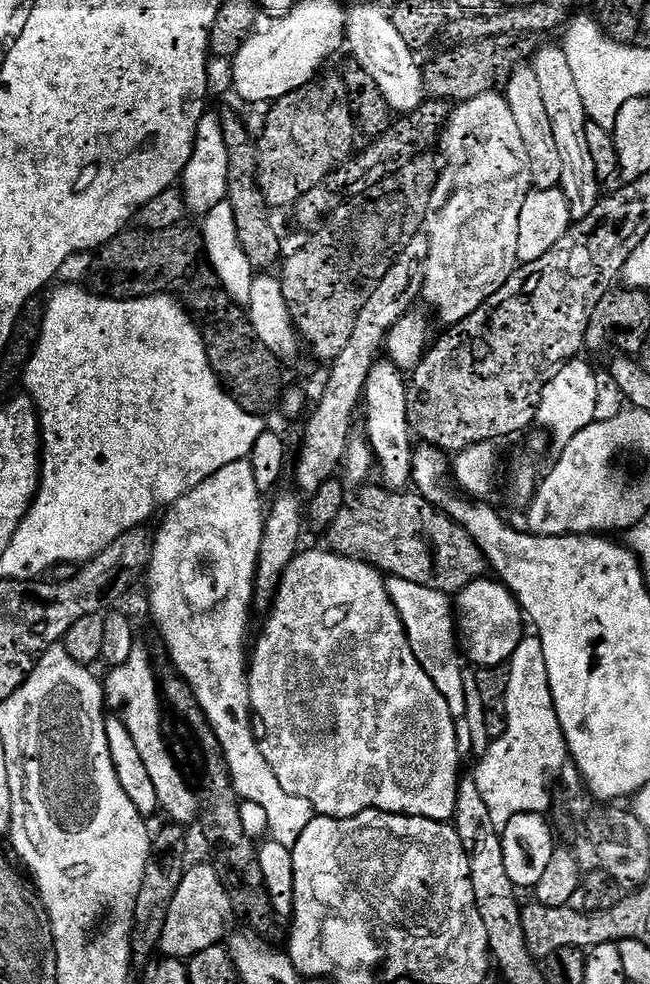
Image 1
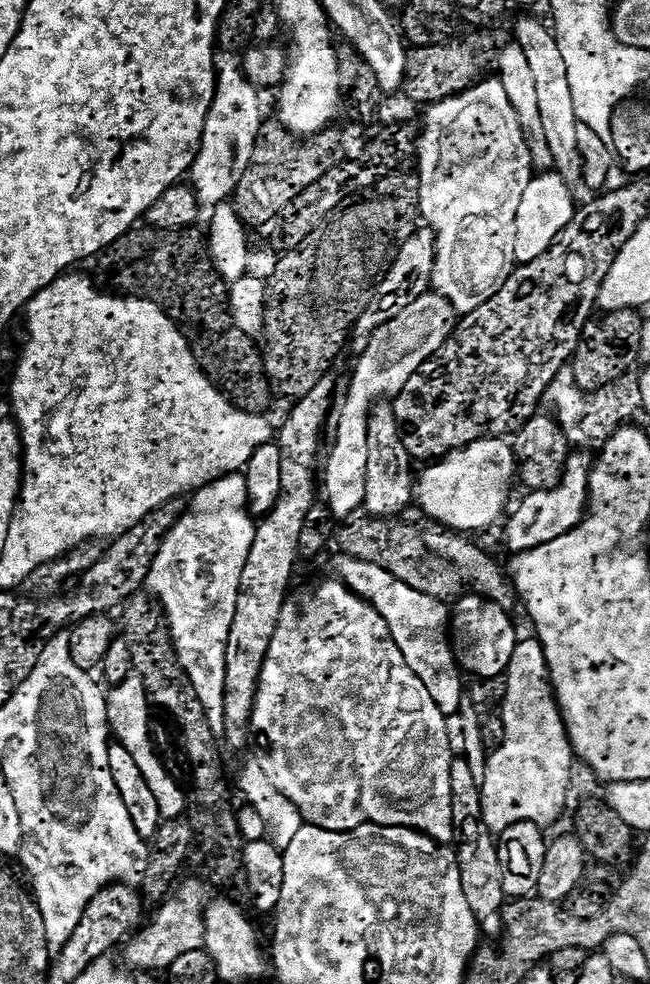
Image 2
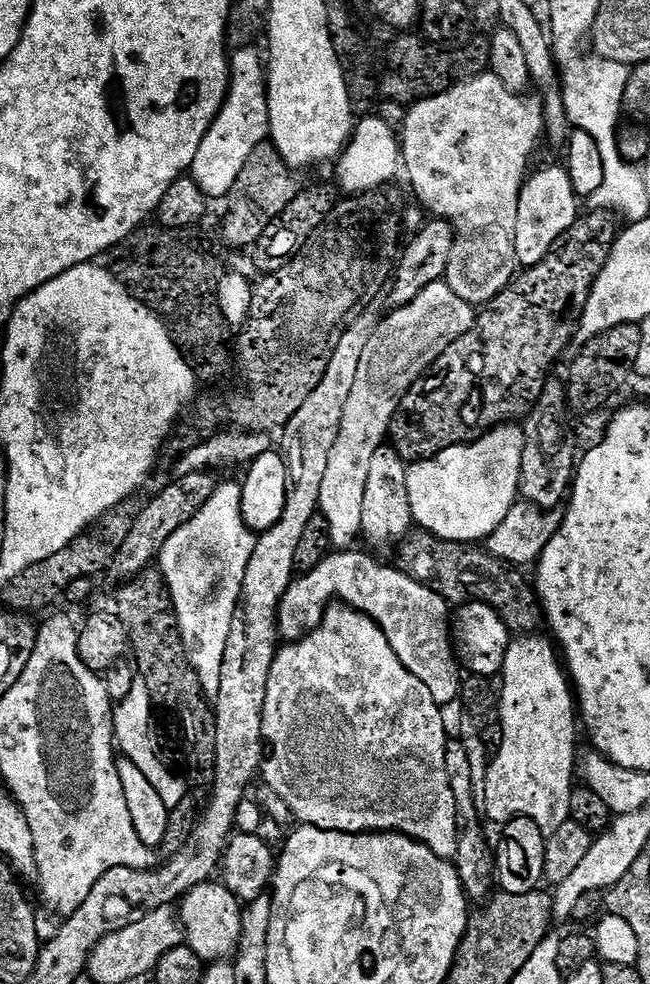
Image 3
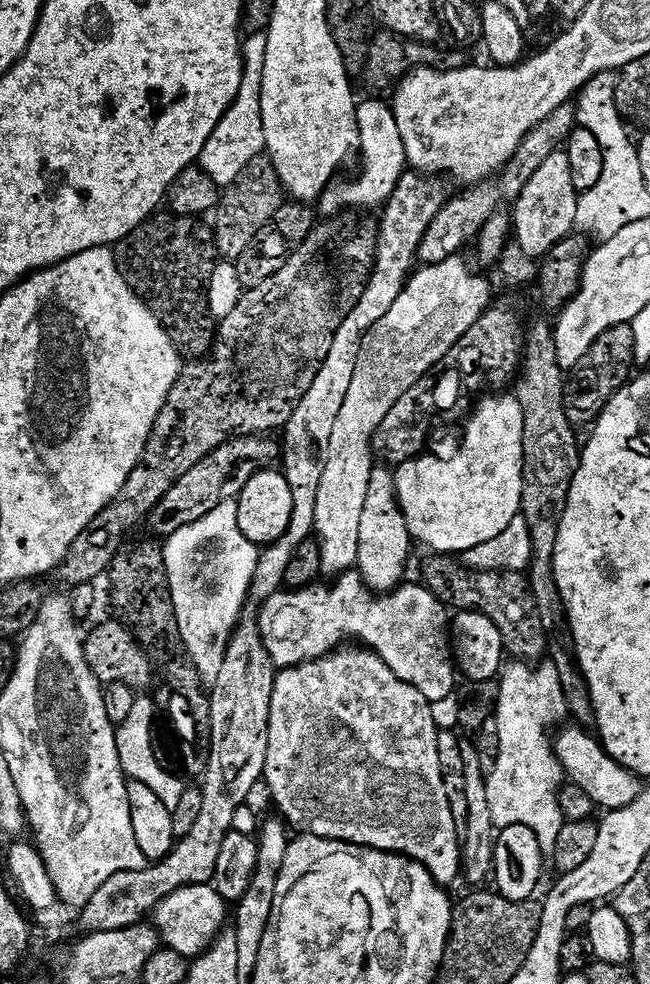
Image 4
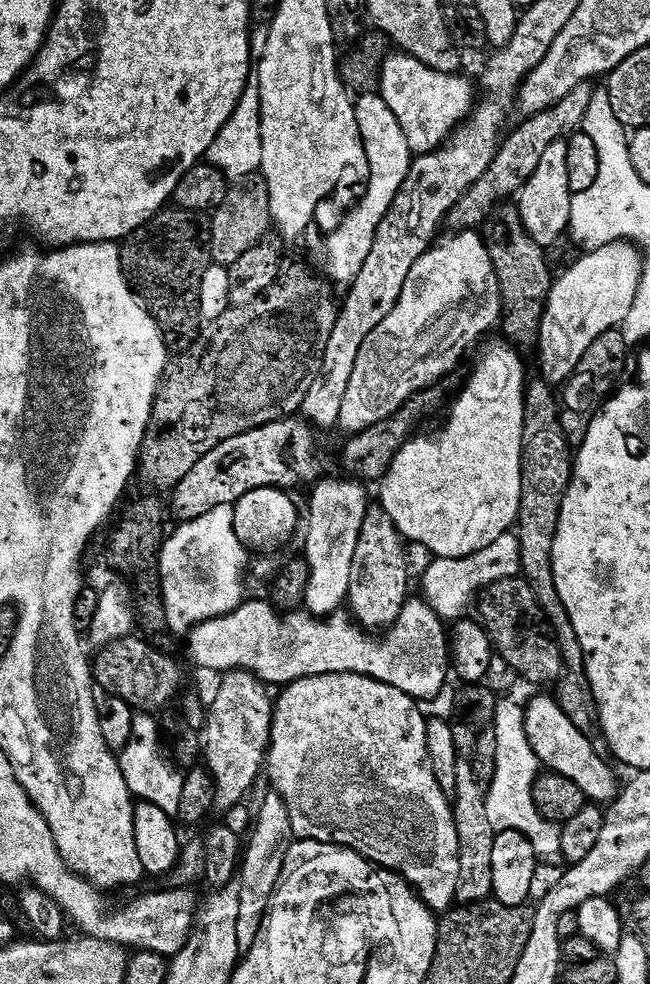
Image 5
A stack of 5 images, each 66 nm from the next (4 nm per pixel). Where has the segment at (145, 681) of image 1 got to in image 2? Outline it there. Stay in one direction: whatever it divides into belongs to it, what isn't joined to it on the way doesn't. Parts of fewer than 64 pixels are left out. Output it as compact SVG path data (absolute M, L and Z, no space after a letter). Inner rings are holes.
M135 674L130 675L120 685L113 687L107 693L108 698L108 727L111 735L126 750L130 750L130 758L142 770L142 778L146 778L146 786L154 793L158 802L158 810L164 820L178 819L186 812L186 792L180 789L180 784L168 773L166 765L160 761L156 748L152 745L152 728L148 725L148 704L150 708L150 693L144 687L142 678Z

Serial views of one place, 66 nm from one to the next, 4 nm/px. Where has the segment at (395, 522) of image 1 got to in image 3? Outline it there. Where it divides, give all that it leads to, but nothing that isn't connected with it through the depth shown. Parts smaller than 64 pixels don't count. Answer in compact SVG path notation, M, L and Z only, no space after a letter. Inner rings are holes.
M416 530L411 533L399 545L400 562L398 568L412 576L419 583L431 587L438 595L448 602L449 605L459 606L469 603L470 597L473 601L488 604L506 622L509 633L532 634L542 624L542 605L537 597L536 589L523 576L523 571L517 570L513 565L506 564L496 556L491 556L480 546L469 546L467 544L456 544L453 540L439 540L437 536L431 536L429 532Z

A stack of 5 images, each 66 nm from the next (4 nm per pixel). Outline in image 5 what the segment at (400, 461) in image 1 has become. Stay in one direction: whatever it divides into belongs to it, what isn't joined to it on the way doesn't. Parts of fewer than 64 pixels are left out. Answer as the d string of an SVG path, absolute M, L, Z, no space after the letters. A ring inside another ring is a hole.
M379 506L369 507L366 518L362 522L362 534L358 534L358 550L354 550L354 566L350 570L350 586L348 587L347 607L357 625L365 629L387 629L398 619L403 606L410 599L408 593L408 556L404 553L406 541L394 526L394 522Z

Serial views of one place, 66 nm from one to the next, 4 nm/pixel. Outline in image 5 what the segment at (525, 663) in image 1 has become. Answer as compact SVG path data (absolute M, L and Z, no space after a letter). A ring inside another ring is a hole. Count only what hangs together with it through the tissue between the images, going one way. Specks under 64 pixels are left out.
M516 682L512 689L508 692L508 697L501 699L496 705L496 719L494 725L497 728L497 756L495 767L491 769L492 785L487 785L486 791L486 815L490 818L490 826L494 826L497 832L505 832L506 830L514 830L520 832L534 846L537 857L541 861L544 860L548 864L560 864L564 856L562 854L562 842L560 841L561 825L553 822L549 817L540 811L540 807L536 805L536 779L542 775L542 763L535 750L532 748L530 738L526 734L526 726L524 725L525 705L533 699L533 685L527 682Z

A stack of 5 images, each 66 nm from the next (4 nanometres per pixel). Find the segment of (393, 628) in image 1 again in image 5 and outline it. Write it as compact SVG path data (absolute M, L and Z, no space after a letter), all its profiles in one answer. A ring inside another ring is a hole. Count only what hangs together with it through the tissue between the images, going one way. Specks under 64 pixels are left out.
M326 673L325 676L304 676L301 680L294 681L292 684L283 685L284 692L274 700L274 711L272 713L272 742L266 755L266 776L272 779L271 787L279 793L280 797L286 802L286 806L290 810L290 822L292 823L293 837L302 840L317 840L323 844L339 844L342 848L353 848L355 852L365 856L368 860L375 862L377 865L385 868L398 870L399 875L407 880L413 888L416 889L421 900L437 914L444 914L449 911L457 903L456 891L458 890L458 830L456 823L452 817L452 806L450 798L441 790L438 778L434 778L434 770L432 769L432 762L428 757L428 720L423 716L416 707L417 701L403 693L402 690L395 689L394 686L386 685L381 681L376 681L372 677L363 676L360 673Z

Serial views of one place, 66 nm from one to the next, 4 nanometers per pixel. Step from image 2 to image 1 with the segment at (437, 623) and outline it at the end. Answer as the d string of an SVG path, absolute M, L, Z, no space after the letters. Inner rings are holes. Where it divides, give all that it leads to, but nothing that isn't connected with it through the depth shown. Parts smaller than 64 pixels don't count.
M395 578L389 579L386 587L392 604L400 616L400 621L403 622L404 633L407 634L408 644L416 661L434 682L435 688L446 698L451 716L457 720L464 719L466 714L464 666L458 656L460 650L456 635L454 608L449 595Z

